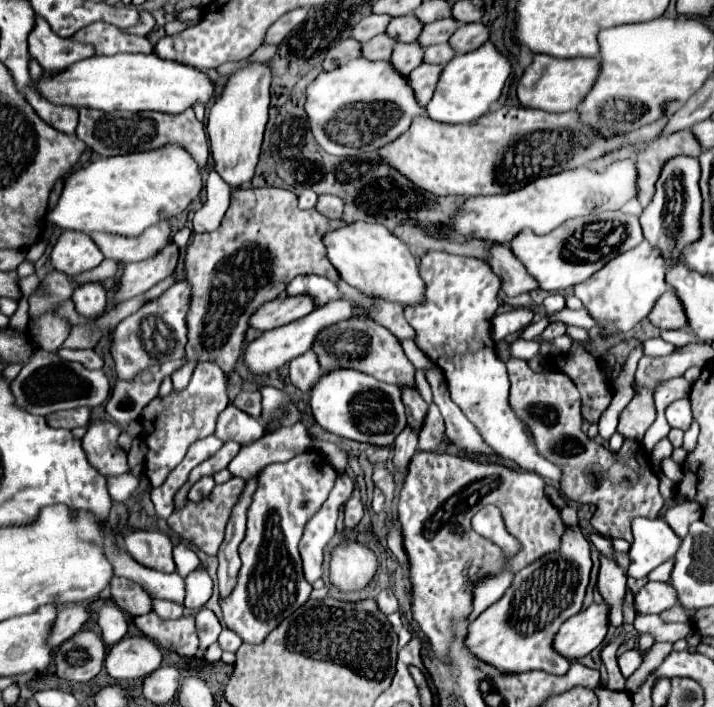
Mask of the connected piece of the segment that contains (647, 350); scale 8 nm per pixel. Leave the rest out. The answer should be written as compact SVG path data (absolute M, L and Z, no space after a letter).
M649 338L641 344L643 344L643 354L645 356L665 356L665 354L671 354L675 350L675 346L665 344L661 338Z

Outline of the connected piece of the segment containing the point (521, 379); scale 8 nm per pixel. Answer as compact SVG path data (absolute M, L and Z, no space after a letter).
M519 358L507 360L507 372L511 380L511 410L529 428L539 456L553 464L559 462L561 494L569 500L591 502L597 506L591 522L595 532L611 540L623 538L631 542L631 520L637 516L657 518L657 512L663 506L659 478L651 468L647 456L637 456L637 452L641 452L639 444L635 440L625 440L619 452L611 452L595 440L589 440L581 430L581 396L567 374L537 374L525 360Z

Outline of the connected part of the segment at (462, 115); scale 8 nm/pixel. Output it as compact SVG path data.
M491 42L483 44L475 52L453 56L441 70L439 84L435 86L435 96L427 104L427 116L437 122L447 124L467 124L481 118L489 106L501 96L503 84L511 74L511 64L501 56Z

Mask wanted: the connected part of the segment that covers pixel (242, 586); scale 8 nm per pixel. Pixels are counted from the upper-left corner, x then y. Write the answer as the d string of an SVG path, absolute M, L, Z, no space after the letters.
M315 450L297 454L287 462L269 464L257 476L257 490L247 510L247 532L239 546L243 566L235 590L221 606L225 626L237 632L243 642L261 644L281 620L307 602L311 584L305 582L297 544L309 518L327 500L335 478L337 472Z

